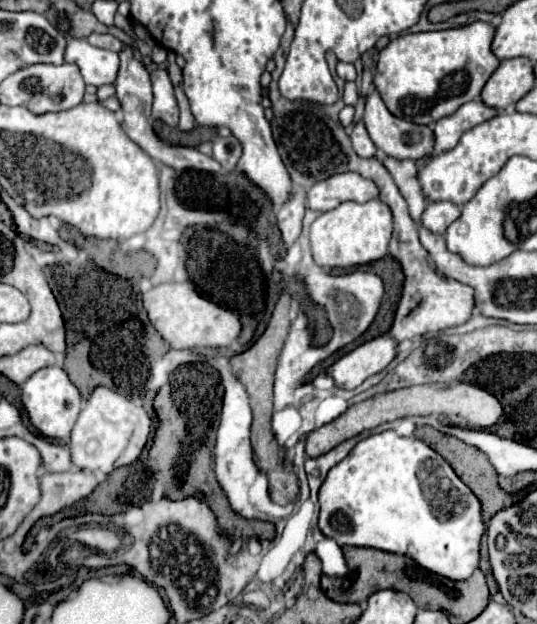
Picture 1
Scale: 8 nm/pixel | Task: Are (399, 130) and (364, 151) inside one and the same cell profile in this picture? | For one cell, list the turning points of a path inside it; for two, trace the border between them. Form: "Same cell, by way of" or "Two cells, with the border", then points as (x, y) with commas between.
Two cells, with the border (362, 121), (366, 126), (368, 135), (370, 135), (372, 141), (374, 141), (374, 143), (378, 146), (380, 155)

